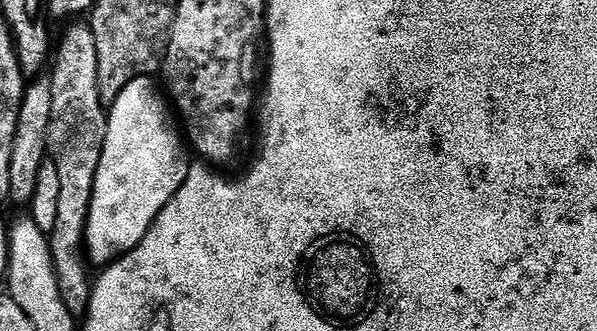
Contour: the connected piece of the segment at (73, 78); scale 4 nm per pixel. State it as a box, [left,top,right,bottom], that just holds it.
[49,37,107,301]

